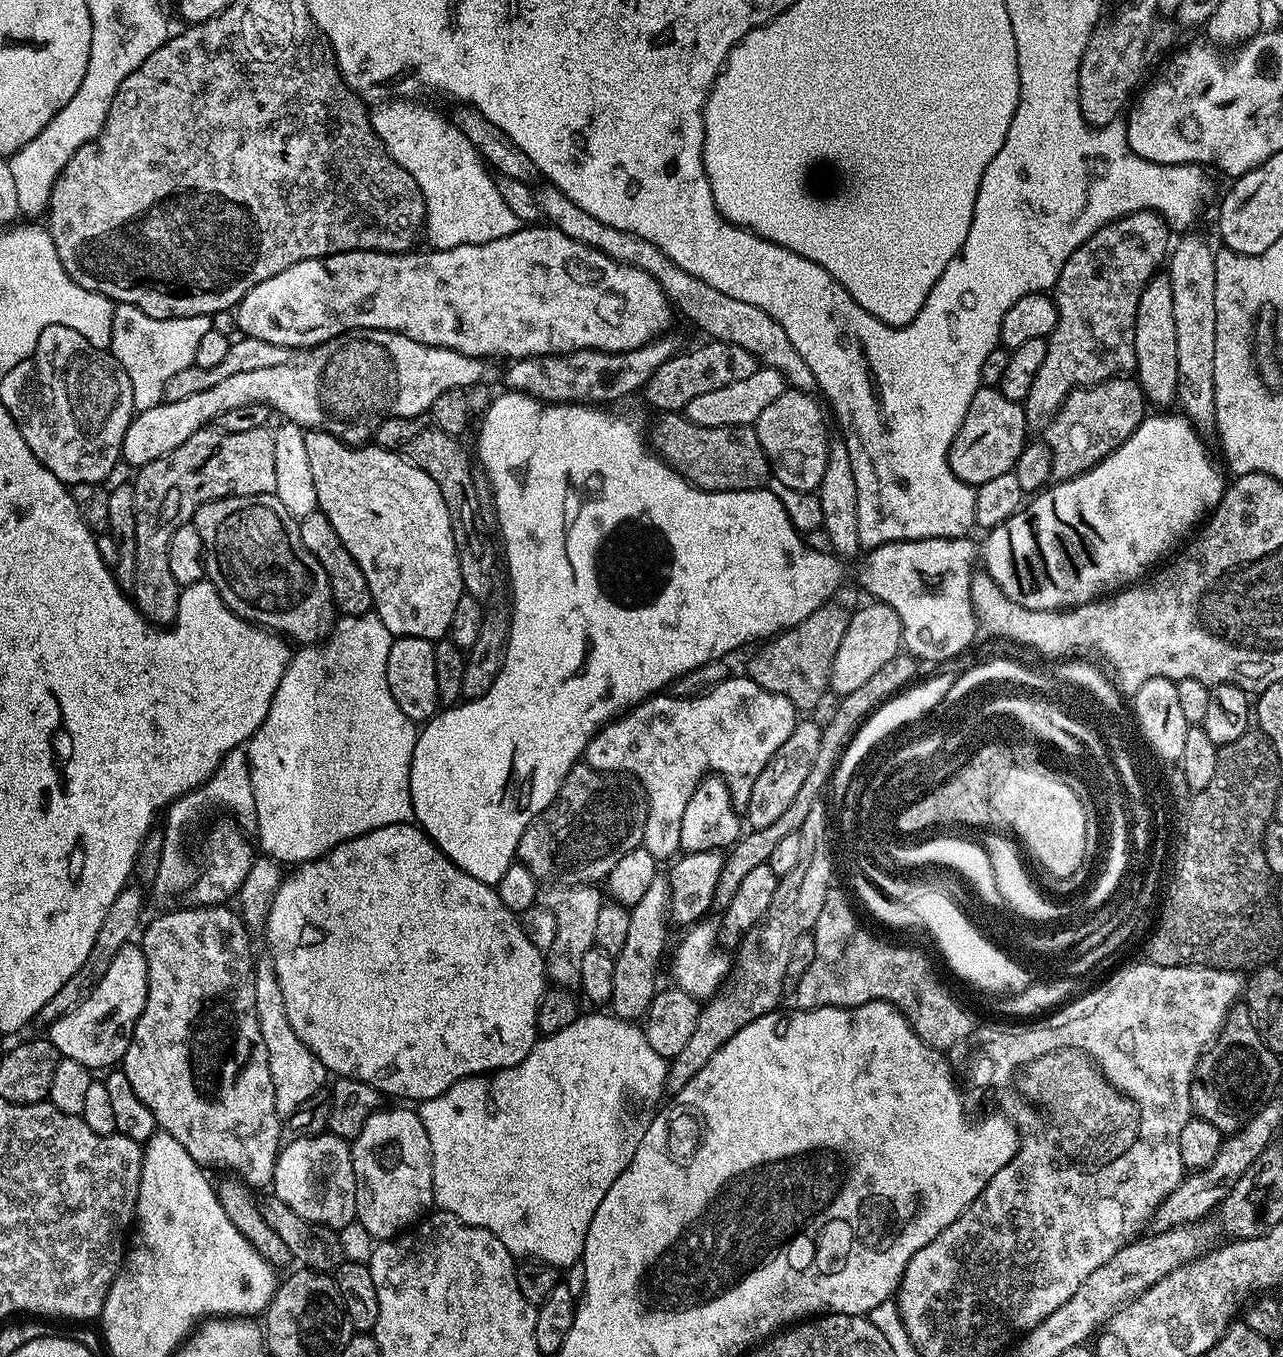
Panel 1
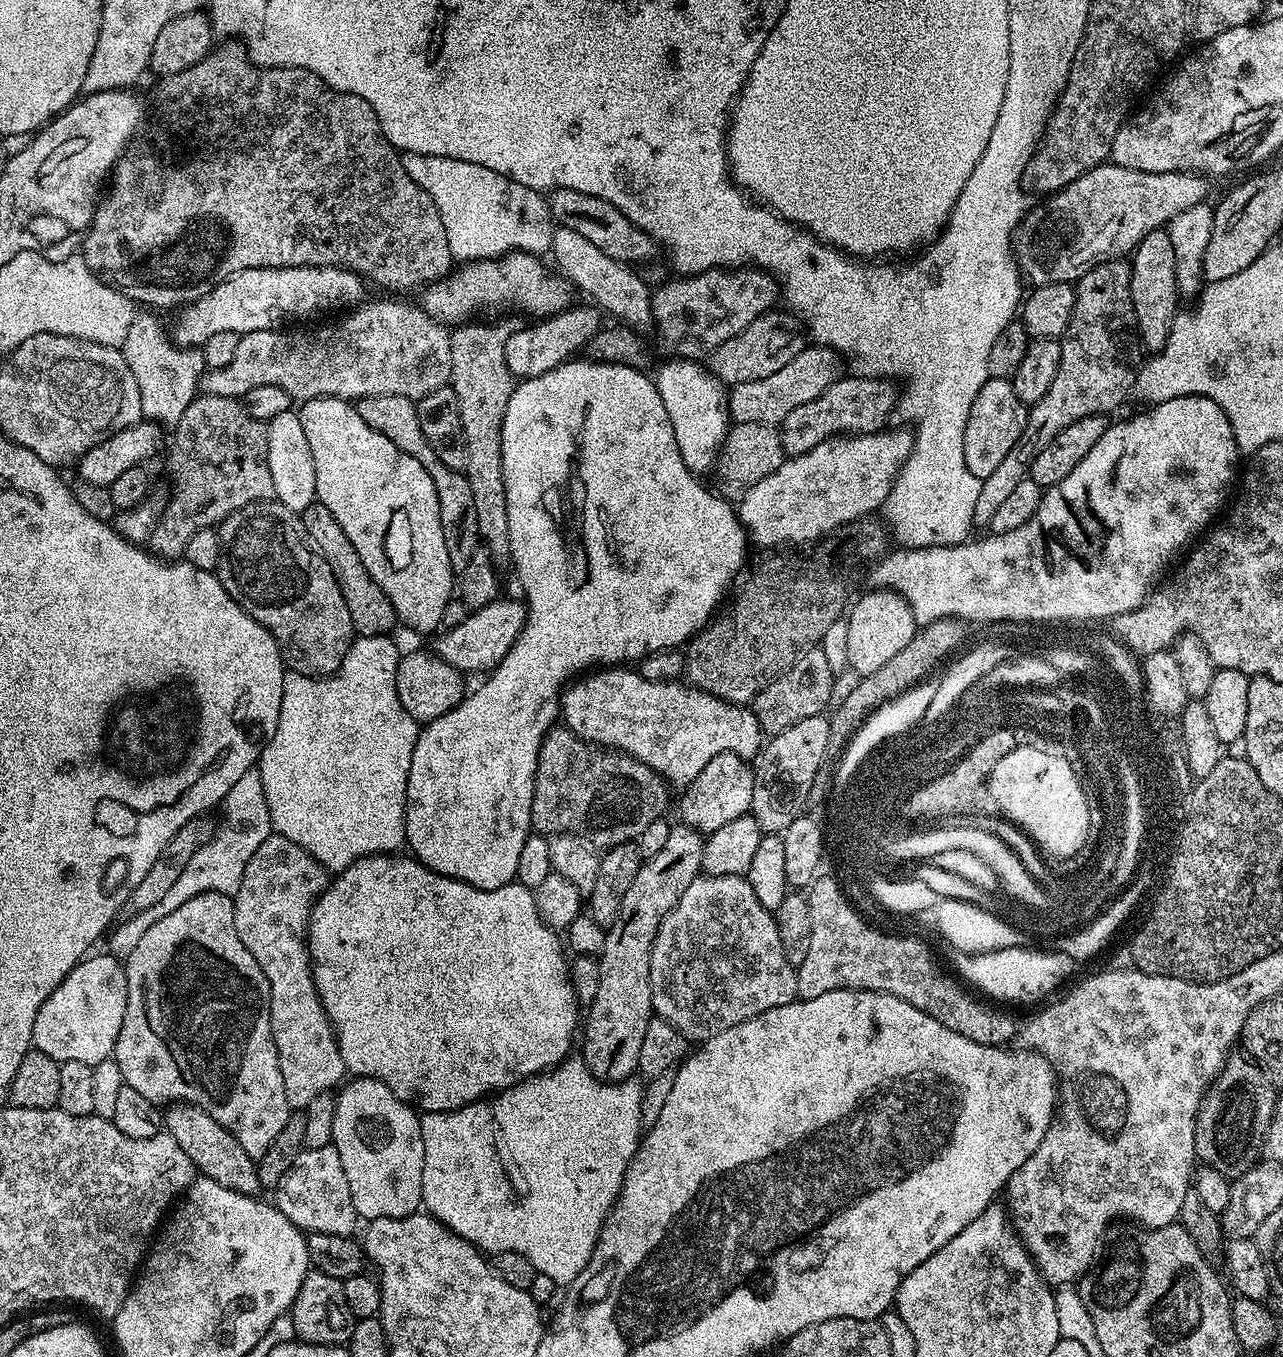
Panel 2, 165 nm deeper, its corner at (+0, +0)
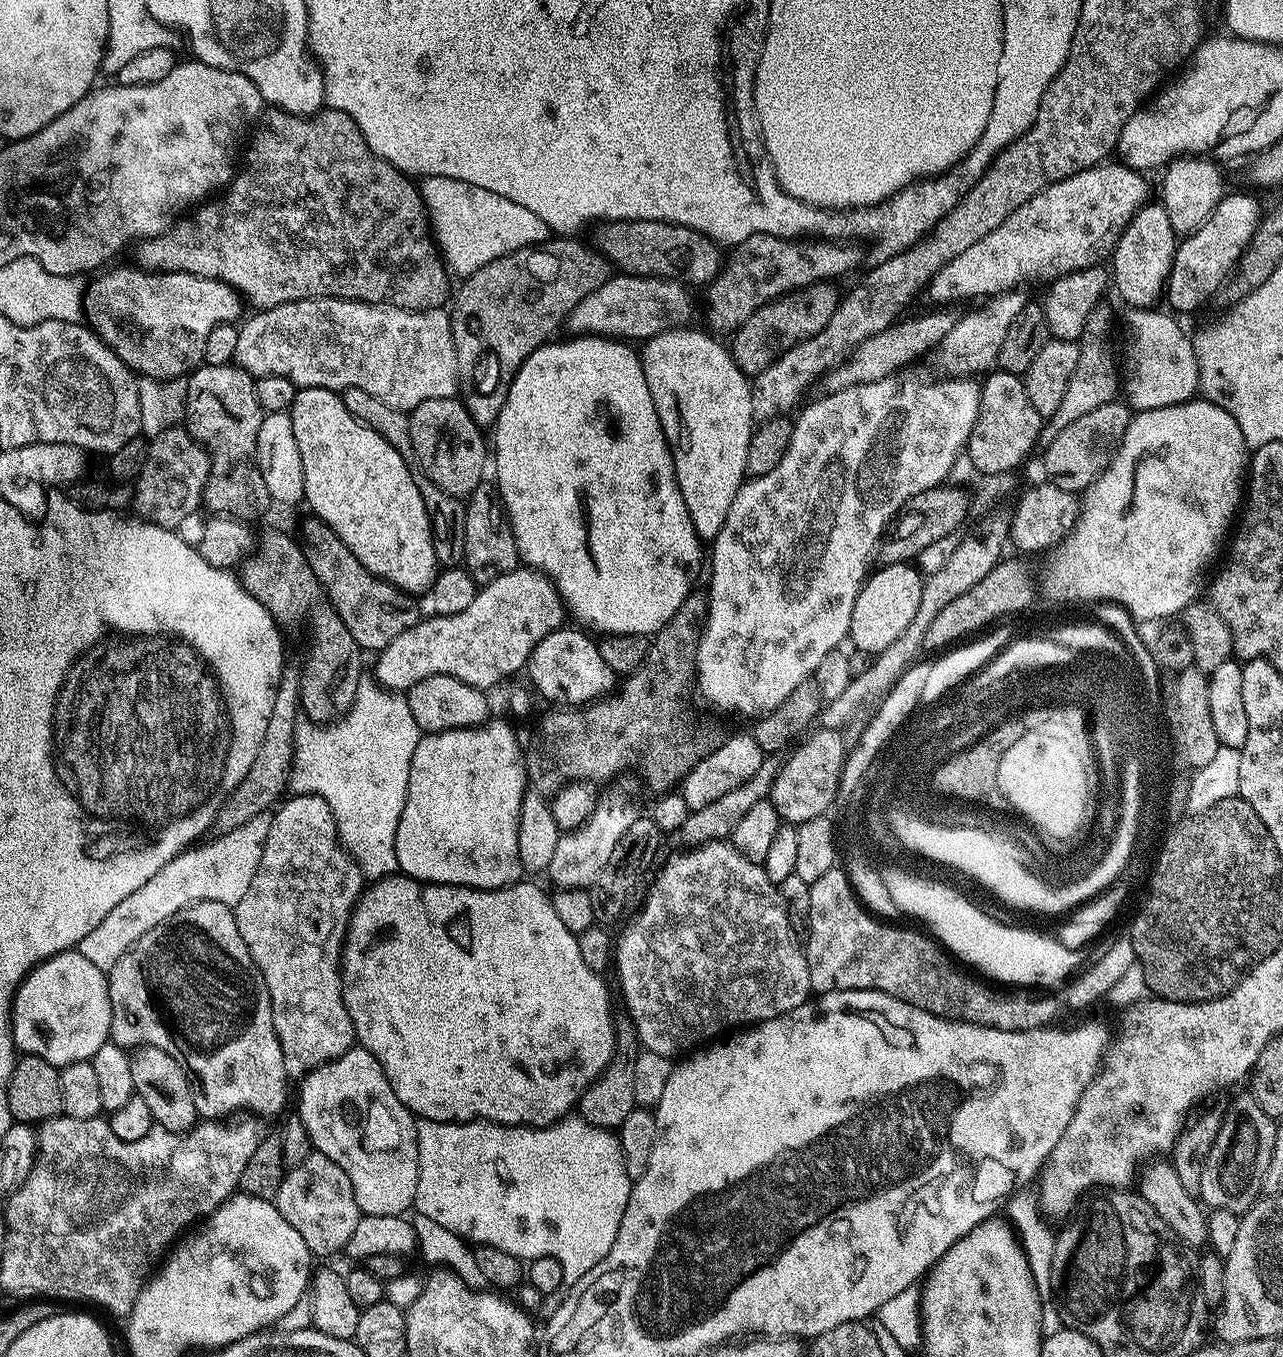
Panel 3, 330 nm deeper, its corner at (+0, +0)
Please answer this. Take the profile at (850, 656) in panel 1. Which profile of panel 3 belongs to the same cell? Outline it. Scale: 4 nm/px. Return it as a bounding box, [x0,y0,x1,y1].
[848,563,924,654]

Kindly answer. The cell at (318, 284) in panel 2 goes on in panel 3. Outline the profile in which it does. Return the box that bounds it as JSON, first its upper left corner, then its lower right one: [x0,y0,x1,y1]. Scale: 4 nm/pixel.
[83,266,242,381]

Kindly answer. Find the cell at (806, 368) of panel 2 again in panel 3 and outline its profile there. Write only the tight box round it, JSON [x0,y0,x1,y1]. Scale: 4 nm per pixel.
[822,310,958,393]

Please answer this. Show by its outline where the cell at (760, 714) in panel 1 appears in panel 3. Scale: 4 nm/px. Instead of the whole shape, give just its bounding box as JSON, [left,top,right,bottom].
[526,626,618,706]

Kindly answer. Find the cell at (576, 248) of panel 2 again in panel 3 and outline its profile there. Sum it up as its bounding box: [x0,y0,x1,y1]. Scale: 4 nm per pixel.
[639,326,754,542]

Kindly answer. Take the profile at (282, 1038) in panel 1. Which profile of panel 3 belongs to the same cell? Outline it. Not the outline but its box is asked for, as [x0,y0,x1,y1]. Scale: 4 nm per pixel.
[234,794,366,1078]

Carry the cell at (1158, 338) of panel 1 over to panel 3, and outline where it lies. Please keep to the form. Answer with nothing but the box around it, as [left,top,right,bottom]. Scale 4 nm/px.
[1110,202,1178,308]

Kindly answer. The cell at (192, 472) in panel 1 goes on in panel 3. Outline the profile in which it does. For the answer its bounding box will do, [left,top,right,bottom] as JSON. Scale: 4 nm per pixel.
[186,363,273,522]

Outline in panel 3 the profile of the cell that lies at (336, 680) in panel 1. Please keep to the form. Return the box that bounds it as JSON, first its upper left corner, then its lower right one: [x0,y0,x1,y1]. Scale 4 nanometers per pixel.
[290,679,422,882]

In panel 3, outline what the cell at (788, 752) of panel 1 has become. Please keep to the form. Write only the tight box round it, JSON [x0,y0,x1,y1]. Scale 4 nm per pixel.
[768,727,846,825]

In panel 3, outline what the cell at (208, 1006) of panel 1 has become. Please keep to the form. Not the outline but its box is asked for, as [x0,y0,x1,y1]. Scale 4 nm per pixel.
[106,902,290,1121]

